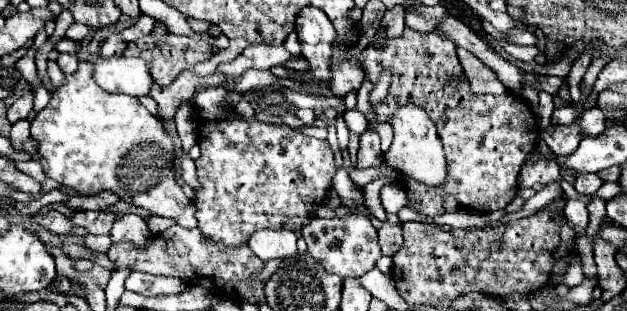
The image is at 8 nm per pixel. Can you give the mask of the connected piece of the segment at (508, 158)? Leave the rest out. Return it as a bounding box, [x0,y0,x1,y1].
[359,26,537,216]

